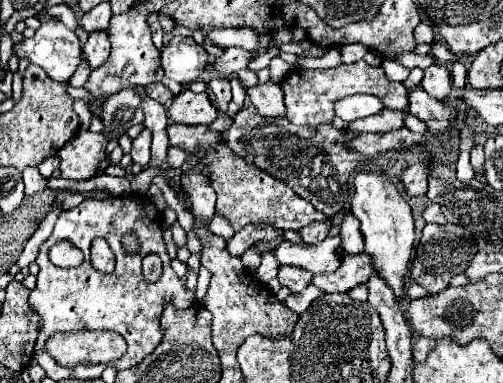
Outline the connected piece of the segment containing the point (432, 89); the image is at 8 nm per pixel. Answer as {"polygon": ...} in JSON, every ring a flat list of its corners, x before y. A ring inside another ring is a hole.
{"polygon":[[431,64,425,68,425,76,421,80,421,86,437,100,443,100,451,92,451,76,449,70,441,64]]}

